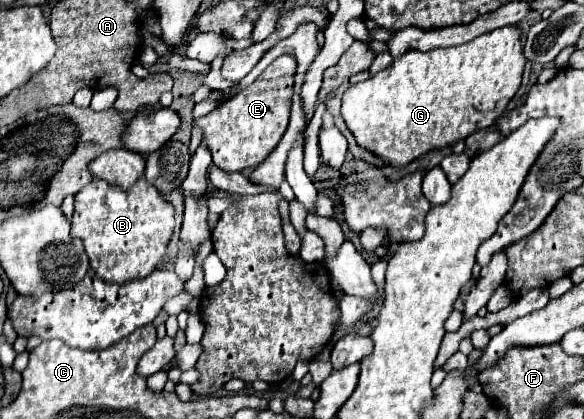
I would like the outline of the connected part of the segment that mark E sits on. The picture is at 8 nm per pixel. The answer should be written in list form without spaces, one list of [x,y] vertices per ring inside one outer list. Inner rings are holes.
[[[278,57],[250,87],[226,99],[210,115],[194,121],[194,125],[200,125],[204,129],[202,143],[206,143],[208,149],[212,151],[212,159],[218,169],[238,173],[264,163],[264,159],[272,153],[276,143],[280,143],[288,127],[294,75],[296,75],[296,59]]]

